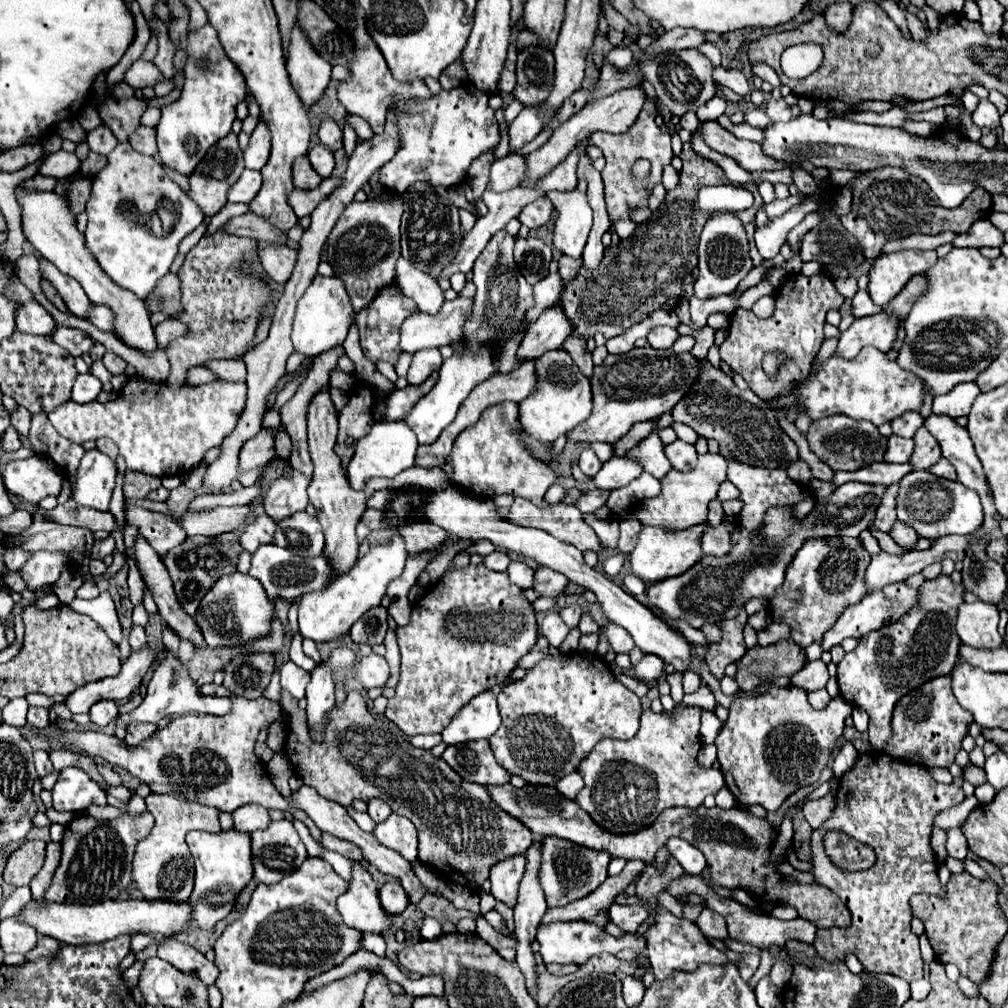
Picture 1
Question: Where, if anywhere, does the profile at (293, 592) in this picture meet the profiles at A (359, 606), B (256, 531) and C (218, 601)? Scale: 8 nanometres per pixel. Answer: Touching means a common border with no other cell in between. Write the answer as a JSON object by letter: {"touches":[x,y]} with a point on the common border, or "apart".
{"A":{"touches":[312,591]},"B":{"touches":[262,544]},"C":{"touches":[262,586]}}

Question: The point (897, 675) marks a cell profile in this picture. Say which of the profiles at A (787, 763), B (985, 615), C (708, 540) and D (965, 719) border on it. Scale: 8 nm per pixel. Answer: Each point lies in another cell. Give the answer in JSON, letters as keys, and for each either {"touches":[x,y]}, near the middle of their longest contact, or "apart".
{"A":{"touches":[846,700]},"B":{"touches":[955,623]},"C":"apart","D":{"touches":[901,698]}}

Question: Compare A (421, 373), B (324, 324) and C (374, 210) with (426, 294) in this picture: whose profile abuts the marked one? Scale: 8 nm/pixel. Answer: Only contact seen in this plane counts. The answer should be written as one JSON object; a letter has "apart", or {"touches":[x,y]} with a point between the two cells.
{"A":"apart","B":"apart","C":{"touches":[395,268]}}

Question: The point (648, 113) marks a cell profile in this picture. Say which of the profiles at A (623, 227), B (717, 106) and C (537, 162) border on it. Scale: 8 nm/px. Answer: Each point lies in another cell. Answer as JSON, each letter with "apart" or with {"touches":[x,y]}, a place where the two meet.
{"A":{"touches":[620,218]},"B":"apart","C":{"touches":[626,130]}}

